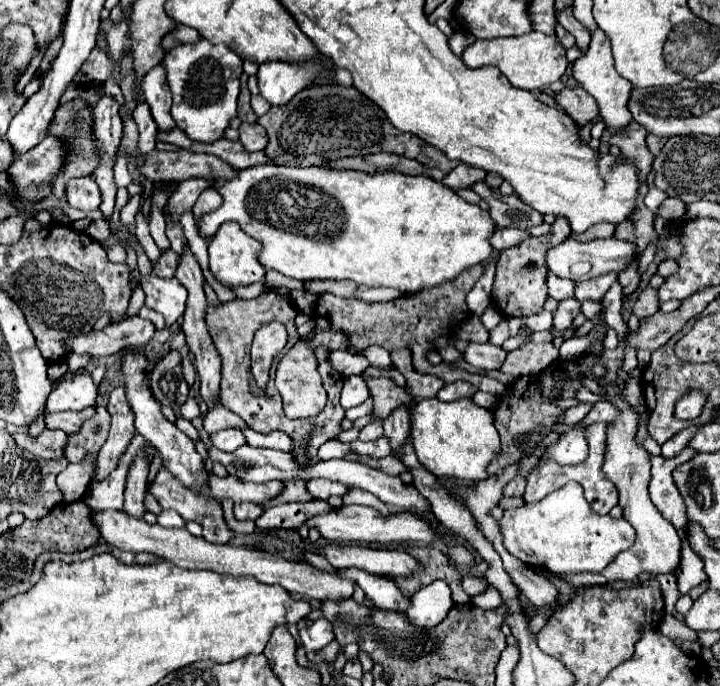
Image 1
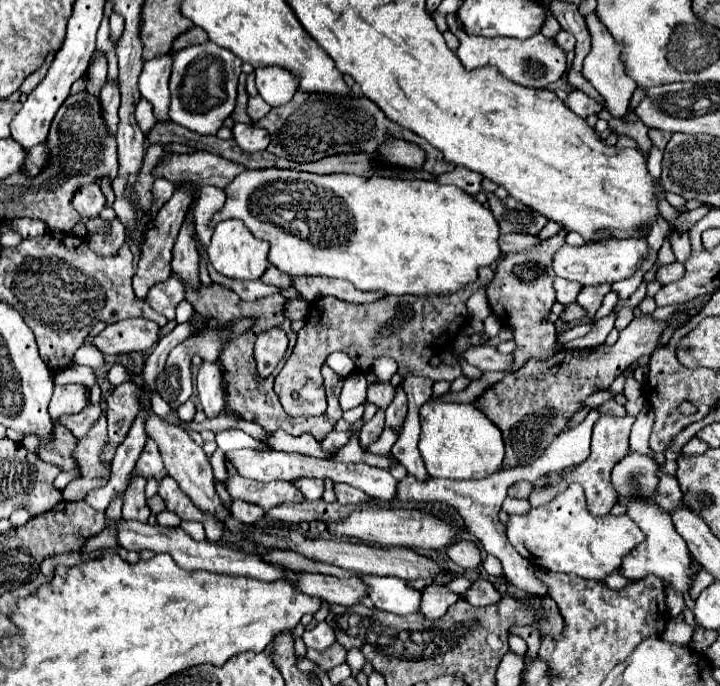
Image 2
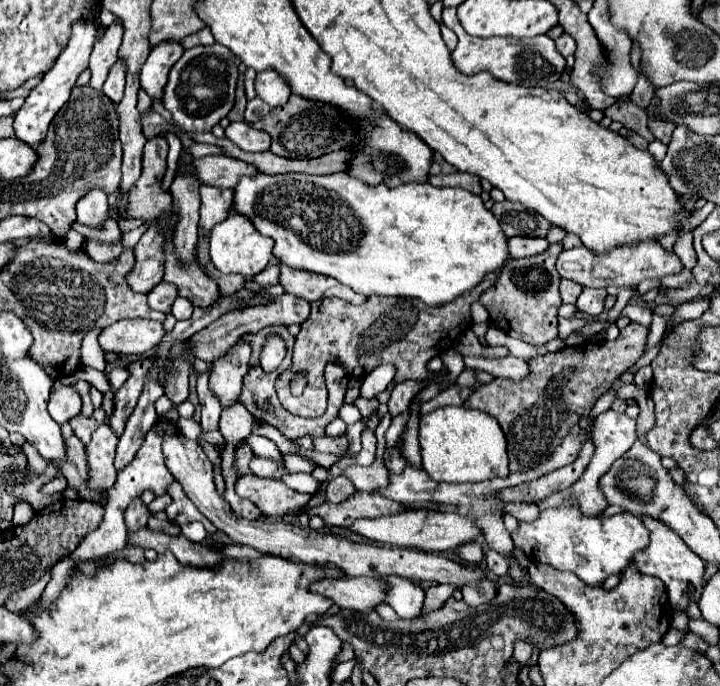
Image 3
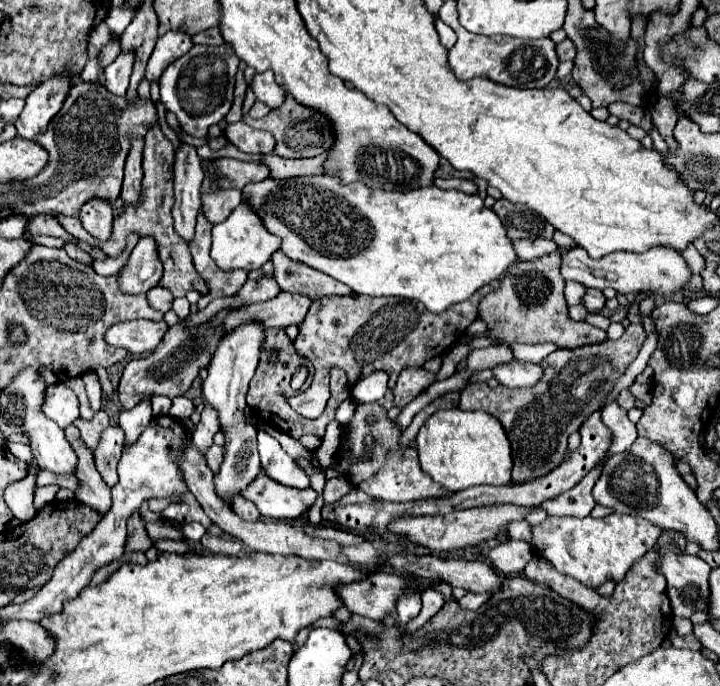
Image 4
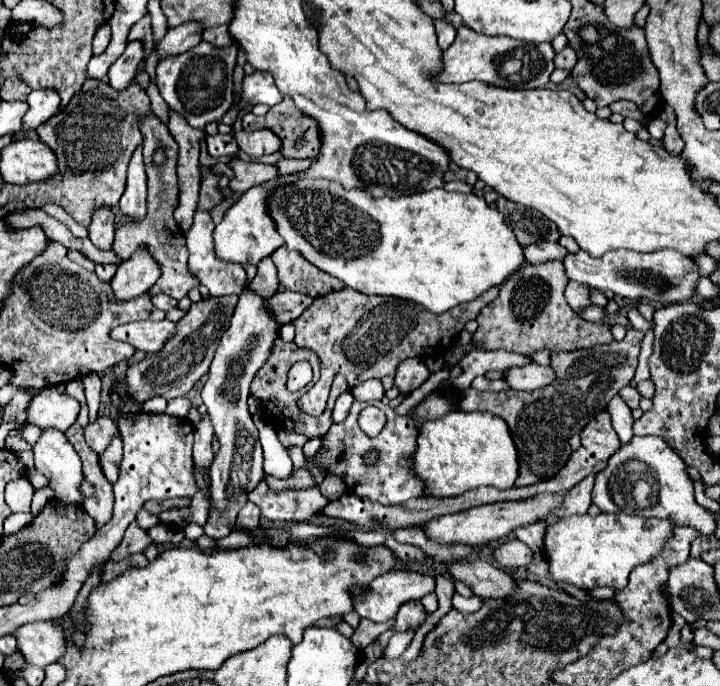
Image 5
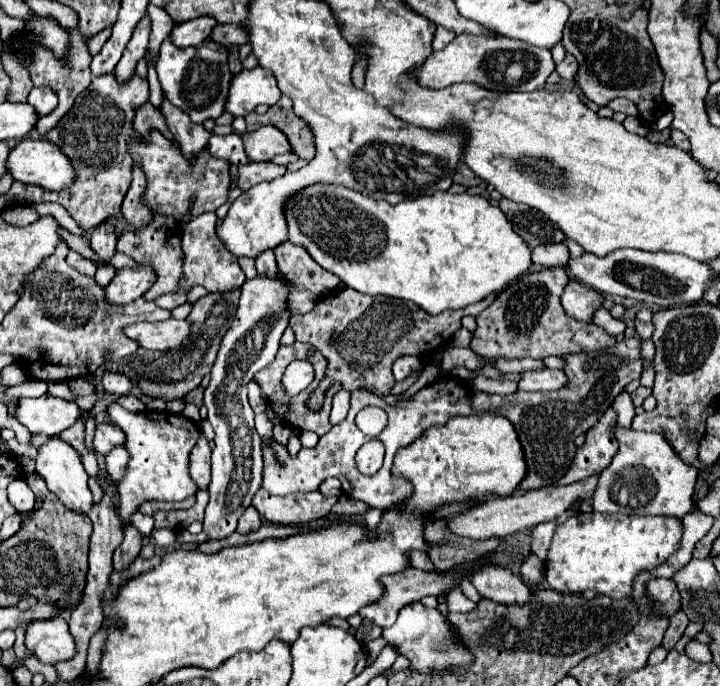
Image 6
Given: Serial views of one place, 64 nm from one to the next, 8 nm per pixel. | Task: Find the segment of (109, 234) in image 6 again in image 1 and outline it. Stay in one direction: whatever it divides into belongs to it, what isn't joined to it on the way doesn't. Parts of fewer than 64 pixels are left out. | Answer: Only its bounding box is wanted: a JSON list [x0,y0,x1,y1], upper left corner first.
[66,178,100,210]

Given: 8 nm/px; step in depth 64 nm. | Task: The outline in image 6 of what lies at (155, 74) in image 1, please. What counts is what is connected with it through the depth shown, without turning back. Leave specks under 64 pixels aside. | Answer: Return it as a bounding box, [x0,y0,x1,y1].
[172,16,218,46]

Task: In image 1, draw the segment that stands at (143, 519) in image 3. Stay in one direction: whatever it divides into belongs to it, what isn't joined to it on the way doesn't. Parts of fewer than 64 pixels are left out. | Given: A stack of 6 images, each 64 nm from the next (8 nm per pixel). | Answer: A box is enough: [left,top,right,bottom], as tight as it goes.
[122,450,148,518]

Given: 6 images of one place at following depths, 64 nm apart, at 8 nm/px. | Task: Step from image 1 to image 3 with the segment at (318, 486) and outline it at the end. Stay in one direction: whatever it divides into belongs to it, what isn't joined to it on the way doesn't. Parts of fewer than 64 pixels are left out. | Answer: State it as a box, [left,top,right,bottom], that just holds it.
[280,474,320,494]

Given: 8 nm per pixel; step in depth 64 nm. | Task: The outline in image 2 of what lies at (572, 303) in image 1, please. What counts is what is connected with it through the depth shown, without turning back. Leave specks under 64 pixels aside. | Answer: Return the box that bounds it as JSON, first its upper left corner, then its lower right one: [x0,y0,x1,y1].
[560,302,586,322]

